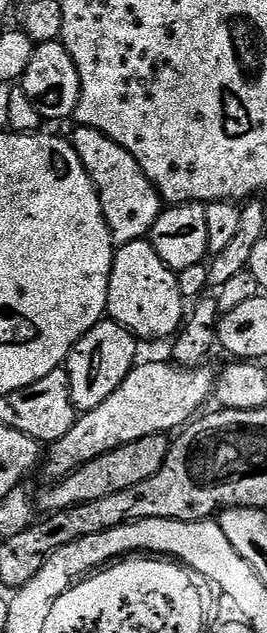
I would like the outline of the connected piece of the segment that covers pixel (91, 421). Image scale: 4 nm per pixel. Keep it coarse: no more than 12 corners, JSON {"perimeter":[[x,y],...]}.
{"perimeter":[[211,366],[133,367],[47,448],[62,480],[130,441],[175,432],[213,398]]}

